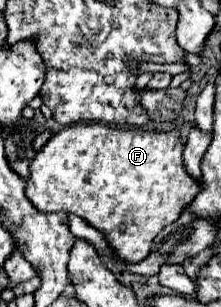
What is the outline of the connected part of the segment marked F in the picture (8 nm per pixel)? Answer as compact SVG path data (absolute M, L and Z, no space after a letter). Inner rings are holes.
M80 122L56 132L30 164L26 196L40 212L72 212L84 218L94 228L100 228L116 256L126 262L140 262L150 254L154 236L170 222L178 220L182 210L202 190L200 180L194 180L182 160L184 142L174 130L144 130L144 128L114 128L108 124Z

